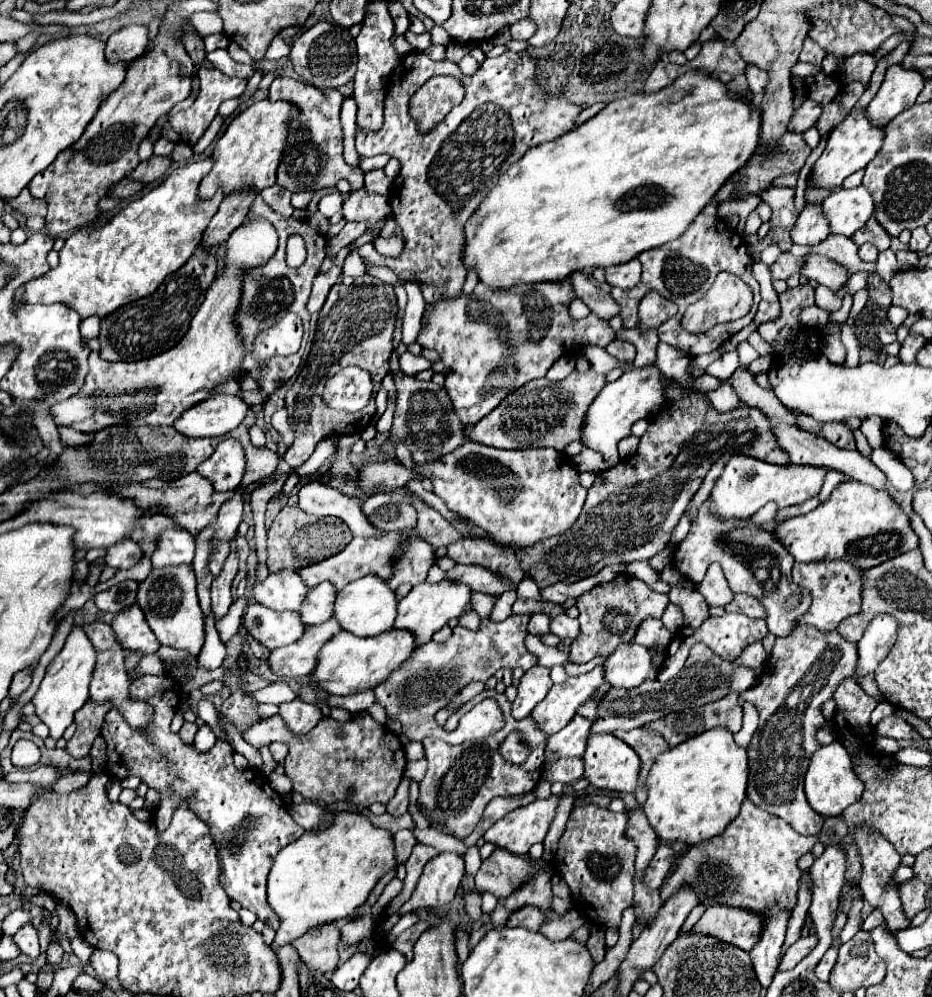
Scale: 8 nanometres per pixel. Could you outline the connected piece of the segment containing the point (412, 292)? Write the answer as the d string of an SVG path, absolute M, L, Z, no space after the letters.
M405 281L403 287L409 295L409 303L407 303L405 317L403 317L403 343L409 345L417 339L421 317L425 311L425 299L421 295L421 285L417 281Z

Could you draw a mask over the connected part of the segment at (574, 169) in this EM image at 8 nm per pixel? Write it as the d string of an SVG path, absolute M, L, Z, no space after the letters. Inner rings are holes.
M701 70L687 71L685 75L677 77L671 85L657 93L635 93L623 99L611 101L603 111L599 111L593 119L579 125L575 131L565 133L563 137L543 143L539 147L529 149L517 163L509 167L507 173L501 175L499 183L491 189L485 197L481 207L473 213L473 217L465 225L467 247L465 247L465 265L467 269L475 267L479 279L489 285L491 289L509 289L517 283L539 283L539 281L563 281L571 271L585 271L597 267L611 267L621 265L637 257L641 251L655 249L665 245L667 241L677 239L687 231L691 221L703 211L703 207L717 195L719 187L743 167L759 147L759 133L761 133L761 111L759 107L751 105L745 97L731 97L726 85L721 83L714 75L709 75Z

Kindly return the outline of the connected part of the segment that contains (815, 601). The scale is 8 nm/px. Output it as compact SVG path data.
M815 561L815 563L793 563L793 583L799 589L809 591L811 607L803 619L795 621L799 625L811 625L819 631L835 629L845 617L859 613L861 607L861 571L847 561Z

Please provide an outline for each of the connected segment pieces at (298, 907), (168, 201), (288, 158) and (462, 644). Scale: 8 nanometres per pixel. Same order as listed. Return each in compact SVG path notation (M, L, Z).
M335 811L331 827L323 827L315 835L303 833L275 857L267 881L267 901L279 915L281 927L271 947L283 947L315 925L349 917L395 863L391 831L375 827L361 811Z
M211 157L179 167L157 187L151 187L143 197L125 205L119 213L115 213L101 225L97 223L93 229L81 227L73 235L69 235L65 247L59 251L59 267L19 287L17 299L27 303L65 303L67 307L75 309L81 315L81 319L85 319L89 315L105 317L121 305L151 295L167 275L175 273L179 267L187 263L187 259L201 243L203 231L207 229L211 217L217 213L219 203L225 197L223 191L217 191L211 199L199 201L199 183L211 171L211 167L213 167Z
M275 77L269 87L269 99L285 99L301 109L301 115L289 125L287 151L277 171L277 185L289 189L291 193L335 187L339 179L347 179L351 187L363 187L363 171L357 167L349 167L343 159L343 131L339 121L343 95L337 89L321 91L291 77Z
M511 615L501 623L493 623L489 619L481 621L479 631L469 631L463 627L455 627L453 635L445 643L425 643L415 649L411 659L403 663L401 669L395 669L379 687L375 687L377 703L387 709L387 715L401 721L401 741L403 745L409 741L423 741L425 737L437 737L445 743L459 745L469 737L451 737L449 731L435 723L435 713L443 709L451 695L463 689L469 681L487 681L495 675L497 669L521 667L529 669L537 665L535 655L525 649L525 635L527 635L527 621L529 615Z

